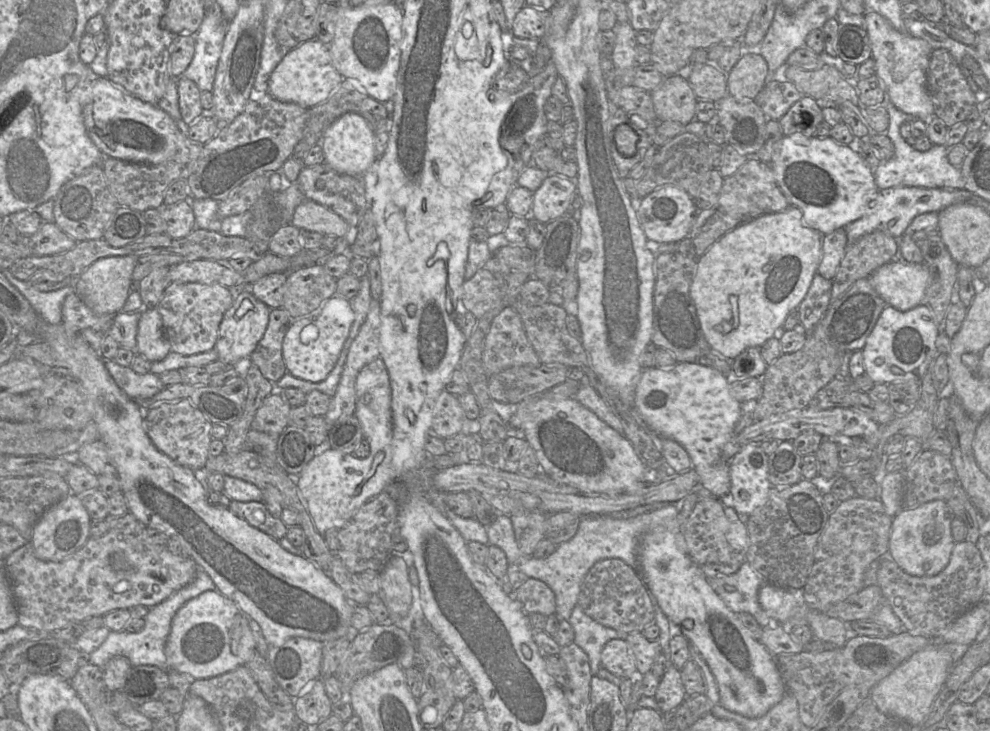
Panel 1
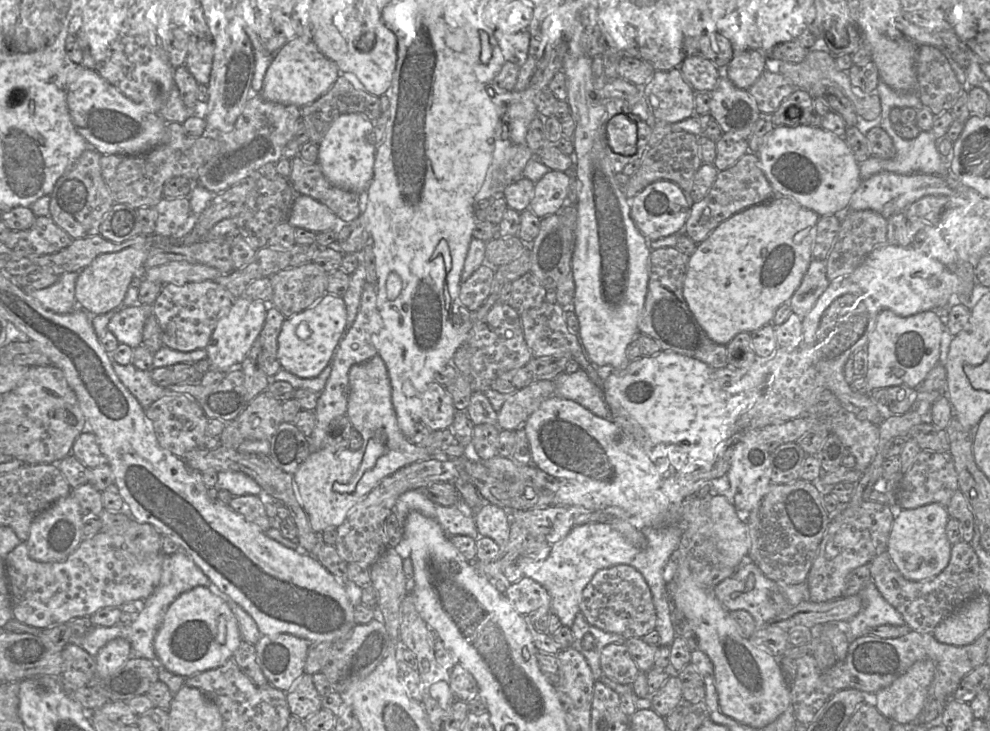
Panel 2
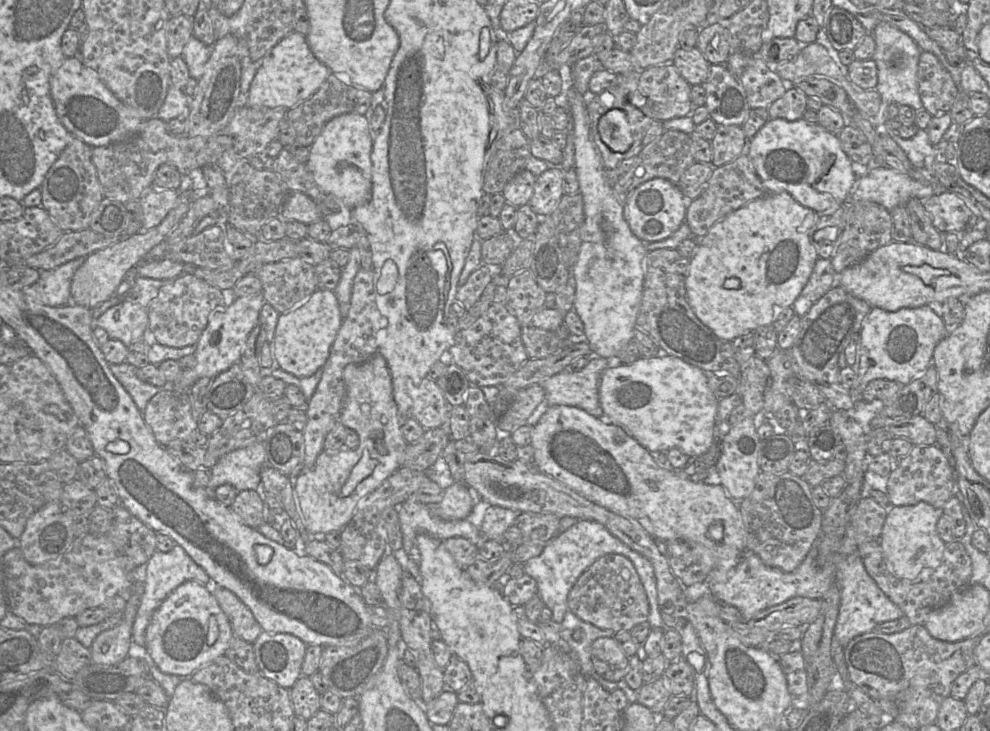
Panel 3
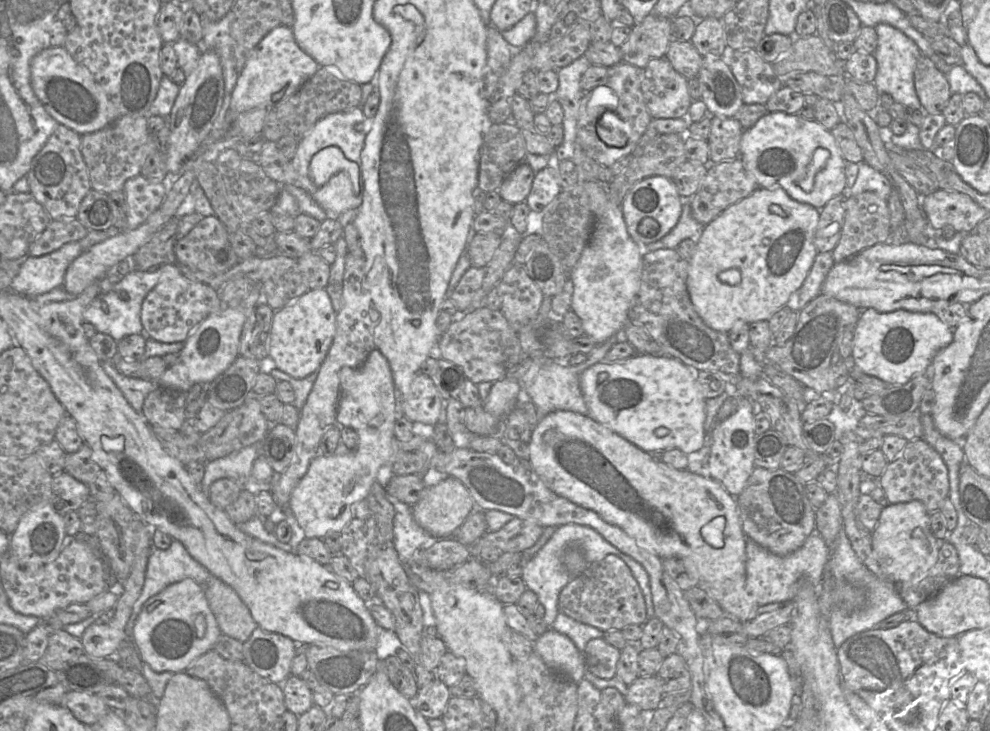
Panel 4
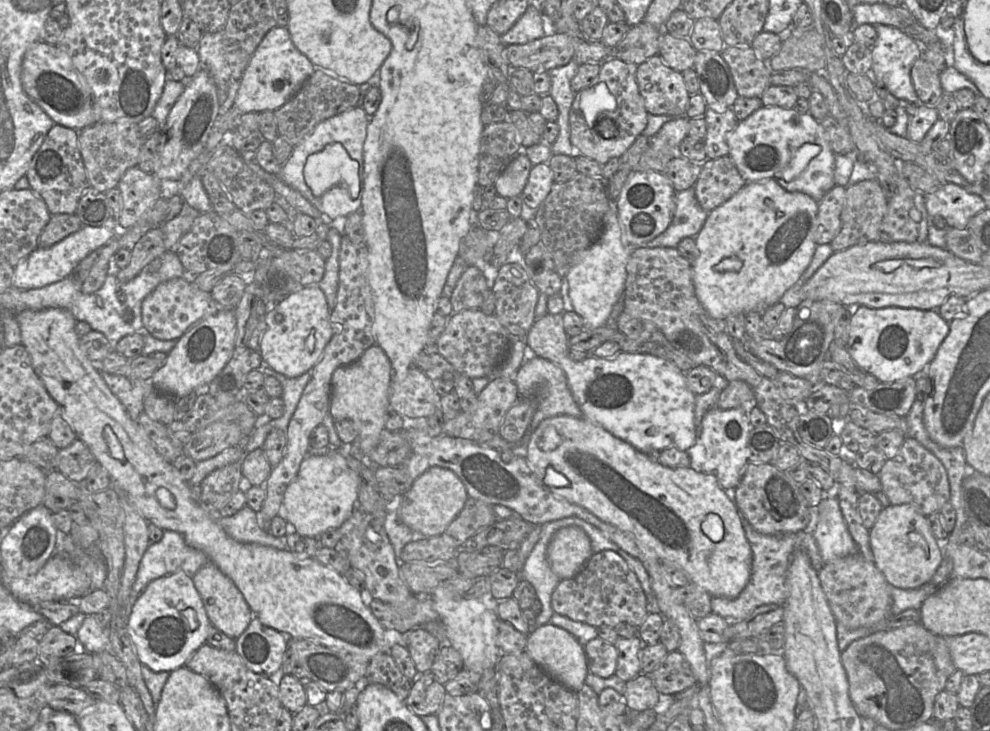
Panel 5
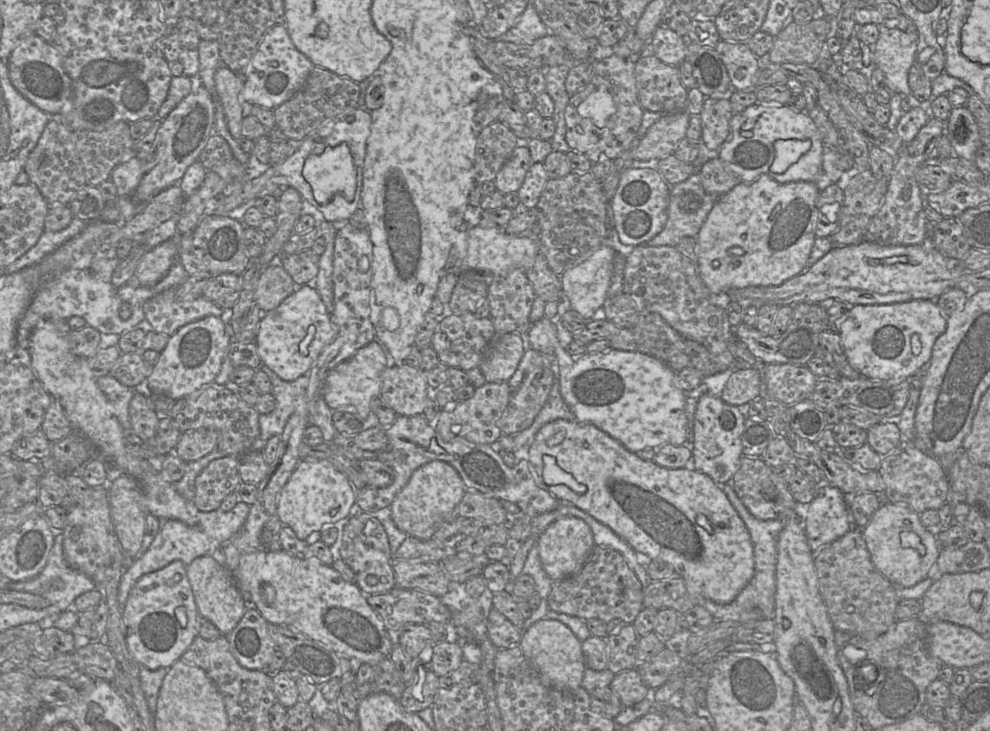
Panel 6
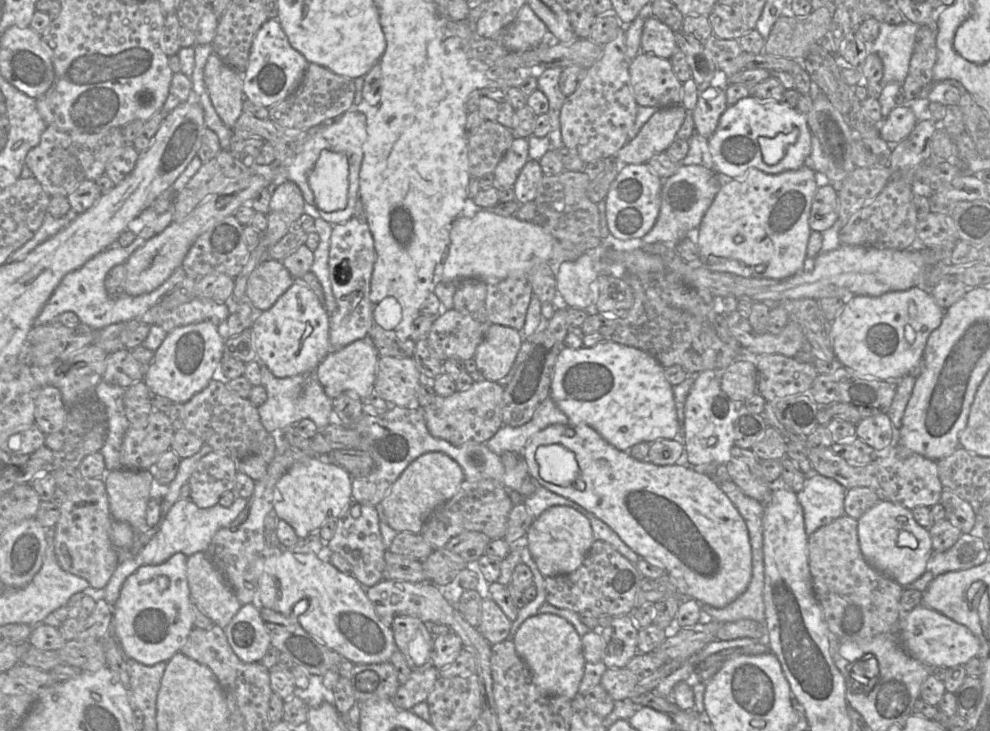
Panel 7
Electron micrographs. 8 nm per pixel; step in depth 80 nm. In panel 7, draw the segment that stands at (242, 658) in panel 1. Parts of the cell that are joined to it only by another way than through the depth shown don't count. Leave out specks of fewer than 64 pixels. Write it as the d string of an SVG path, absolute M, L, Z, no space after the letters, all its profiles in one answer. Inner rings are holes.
M176 553L162 564L143 565L123 583L112 607L111 633L127 659L146 666L168 662L185 644L194 628L186 574L187 558Z

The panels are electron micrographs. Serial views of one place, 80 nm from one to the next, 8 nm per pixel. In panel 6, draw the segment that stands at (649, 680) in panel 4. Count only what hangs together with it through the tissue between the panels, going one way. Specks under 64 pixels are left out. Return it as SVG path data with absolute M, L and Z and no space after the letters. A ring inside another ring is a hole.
M636 669L615 674L609 685L623 707L631 707L650 697L652 690L642 681Z

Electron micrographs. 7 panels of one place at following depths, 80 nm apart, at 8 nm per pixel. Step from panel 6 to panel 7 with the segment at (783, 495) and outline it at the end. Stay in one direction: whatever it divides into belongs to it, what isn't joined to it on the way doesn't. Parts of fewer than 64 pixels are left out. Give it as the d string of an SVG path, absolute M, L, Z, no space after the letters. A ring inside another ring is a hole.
M734 445L726 469L745 495L765 505L770 501L773 489L771 483L764 480L760 459L750 449Z

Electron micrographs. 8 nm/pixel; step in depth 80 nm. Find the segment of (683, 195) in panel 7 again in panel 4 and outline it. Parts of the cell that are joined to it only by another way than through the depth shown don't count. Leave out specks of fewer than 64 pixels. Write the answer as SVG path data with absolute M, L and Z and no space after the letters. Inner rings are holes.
M684 202L678 223L667 235L654 243L637 244L642 255L657 249L676 249L685 239L698 241L703 229L704 226L693 217L690 204Z

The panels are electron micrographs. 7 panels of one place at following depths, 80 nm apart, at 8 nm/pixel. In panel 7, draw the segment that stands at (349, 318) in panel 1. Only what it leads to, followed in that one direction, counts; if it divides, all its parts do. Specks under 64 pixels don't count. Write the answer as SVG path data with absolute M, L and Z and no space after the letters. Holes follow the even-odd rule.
M294 281L268 310L254 317L252 332L258 358L277 378L312 373L330 350L330 318L323 303L301 281Z

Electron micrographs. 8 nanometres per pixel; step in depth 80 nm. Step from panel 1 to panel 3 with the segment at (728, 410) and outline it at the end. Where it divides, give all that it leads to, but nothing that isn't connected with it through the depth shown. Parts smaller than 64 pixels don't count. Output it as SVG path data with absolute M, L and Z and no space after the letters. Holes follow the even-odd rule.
M667 354L641 357L631 364L608 367L599 384L599 400L604 419L620 426L650 452L667 452L676 448L689 457L699 457L705 454L713 443L718 411L718 399L708 385L705 372L709 371L703 371Z

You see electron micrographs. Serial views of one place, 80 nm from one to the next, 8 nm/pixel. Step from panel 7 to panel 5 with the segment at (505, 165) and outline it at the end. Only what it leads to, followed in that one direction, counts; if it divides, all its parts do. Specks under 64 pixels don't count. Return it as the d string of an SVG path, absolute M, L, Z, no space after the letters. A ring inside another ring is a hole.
M523 151L517 154L494 183L497 195L506 199L520 196L527 184L532 166L531 161Z

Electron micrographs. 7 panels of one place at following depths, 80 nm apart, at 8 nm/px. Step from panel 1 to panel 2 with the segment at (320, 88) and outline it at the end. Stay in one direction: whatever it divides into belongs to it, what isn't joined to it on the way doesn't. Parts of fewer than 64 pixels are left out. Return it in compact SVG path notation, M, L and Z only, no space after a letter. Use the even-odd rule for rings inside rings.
M307 23L301 36L286 43L273 55L259 96L269 102L301 108L325 94L340 75L337 65L324 56L314 43L310 23Z

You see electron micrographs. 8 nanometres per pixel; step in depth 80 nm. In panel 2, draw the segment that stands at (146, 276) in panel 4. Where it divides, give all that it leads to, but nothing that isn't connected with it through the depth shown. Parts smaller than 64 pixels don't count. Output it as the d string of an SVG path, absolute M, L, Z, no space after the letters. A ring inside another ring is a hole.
M138 304L117 311L108 323L108 330L120 344L132 349L142 345L143 329L147 318L153 314L153 305Z

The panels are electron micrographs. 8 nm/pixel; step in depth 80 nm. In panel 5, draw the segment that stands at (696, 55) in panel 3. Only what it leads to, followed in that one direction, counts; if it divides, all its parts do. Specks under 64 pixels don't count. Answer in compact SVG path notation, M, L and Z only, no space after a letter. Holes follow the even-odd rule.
M663 30L658 55L669 67L681 73L693 68L696 52L688 38L678 38Z

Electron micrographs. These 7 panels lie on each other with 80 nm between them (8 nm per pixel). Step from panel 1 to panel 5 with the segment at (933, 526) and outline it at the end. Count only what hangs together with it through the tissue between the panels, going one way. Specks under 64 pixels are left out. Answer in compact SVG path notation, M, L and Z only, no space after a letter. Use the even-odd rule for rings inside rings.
M889 505L869 530L874 564L886 581L897 588L915 589L928 583L943 558L943 546L932 534L927 516L913 505Z

